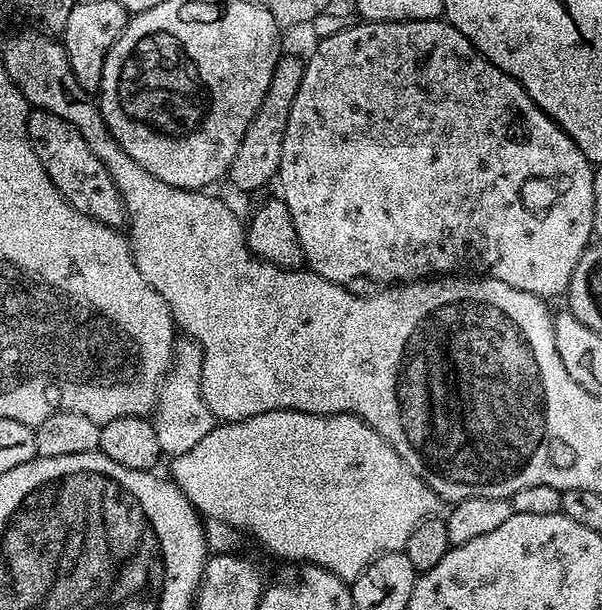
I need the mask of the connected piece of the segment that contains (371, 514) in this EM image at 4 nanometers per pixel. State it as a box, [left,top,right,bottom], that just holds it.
[168,410,447,583]

